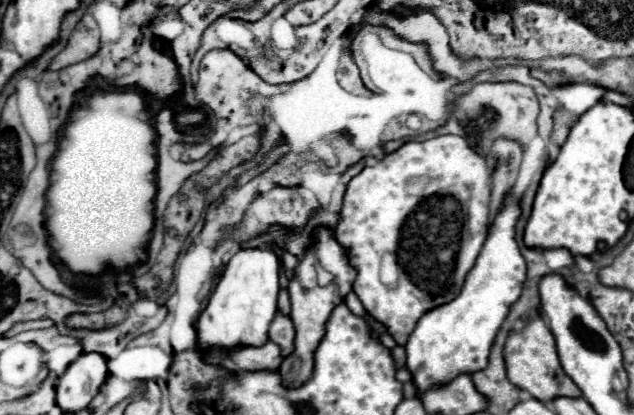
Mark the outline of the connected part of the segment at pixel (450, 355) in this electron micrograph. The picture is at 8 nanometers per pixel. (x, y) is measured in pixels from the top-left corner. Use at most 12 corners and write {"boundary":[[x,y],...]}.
{"boundary":[[506,194],[452,302],[406,342],[418,392],[486,366],[520,298],[520,200]]}

